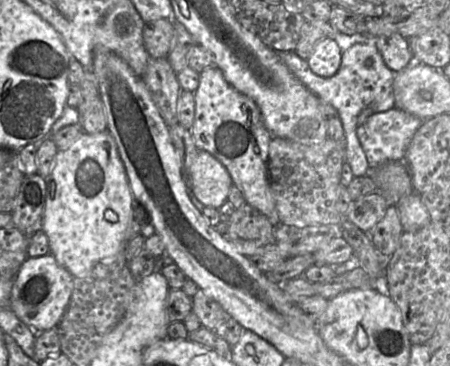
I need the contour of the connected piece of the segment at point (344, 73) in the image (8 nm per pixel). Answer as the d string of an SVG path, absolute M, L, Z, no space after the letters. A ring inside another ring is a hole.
M361 37L359 39L348 40L342 53L341 64L338 71L330 77L316 75L308 65L306 59L298 56L294 51L276 51L282 62L289 70L314 94L320 101L331 104L338 112L343 125L345 135L345 161L350 164L354 176L366 175L370 172L366 154L357 137L358 115L365 108L370 107L373 112L382 112L395 107L395 95L393 92L393 79L395 72L390 70L385 64L373 38Z

